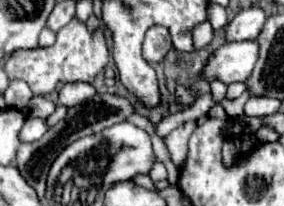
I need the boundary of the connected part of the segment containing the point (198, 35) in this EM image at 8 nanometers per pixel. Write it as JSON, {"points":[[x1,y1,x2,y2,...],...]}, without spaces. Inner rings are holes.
{"points":[[204,21,204,23,198,23,194,29,192,29,192,43,196,49,204,49,210,41,212,41,212,25,210,21]]}

